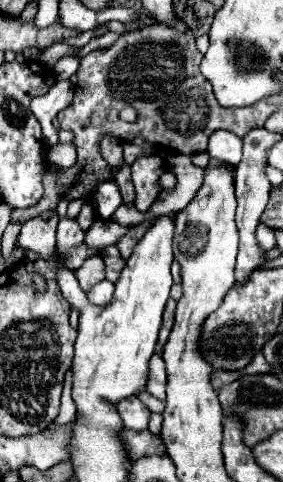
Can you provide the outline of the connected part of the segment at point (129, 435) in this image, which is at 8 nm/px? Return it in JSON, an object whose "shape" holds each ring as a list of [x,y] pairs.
{"shape":[[[122,430],[120,432],[120,438],[124,440],[124,446],[126,446],[126,452],[128,452],[128,460],[134,464],[136,460],[140,460],[142,456],[152,456],[152,454],[158,454],[158,456],[166,456],[166,446],[164,446],[164,440],[162,436],[158,434],[152,434],[148,430],[142,430],[142,432],[134,432],[134,430]]]}

